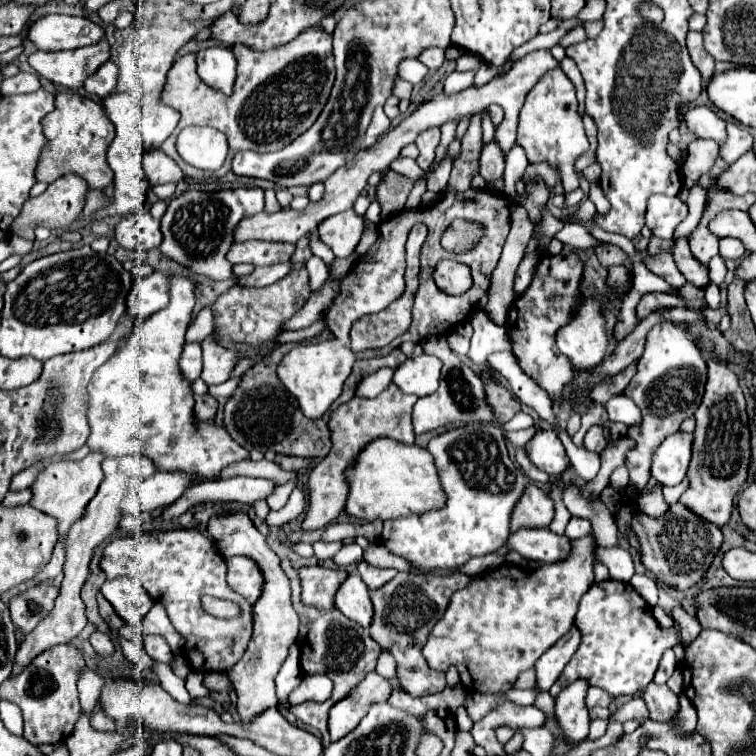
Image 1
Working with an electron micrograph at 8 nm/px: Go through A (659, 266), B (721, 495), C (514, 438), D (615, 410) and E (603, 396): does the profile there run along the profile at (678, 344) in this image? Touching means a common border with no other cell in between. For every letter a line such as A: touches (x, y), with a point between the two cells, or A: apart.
A: apart
B: touches (704, 389)
C: apart
D: touches (637, 407)
E: touches (632, 377)

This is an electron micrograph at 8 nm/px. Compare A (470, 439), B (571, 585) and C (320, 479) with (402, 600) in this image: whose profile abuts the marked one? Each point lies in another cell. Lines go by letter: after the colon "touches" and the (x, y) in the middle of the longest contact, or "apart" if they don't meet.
A: touches (421, 572)
B: touches (433, 626)
C: apart

